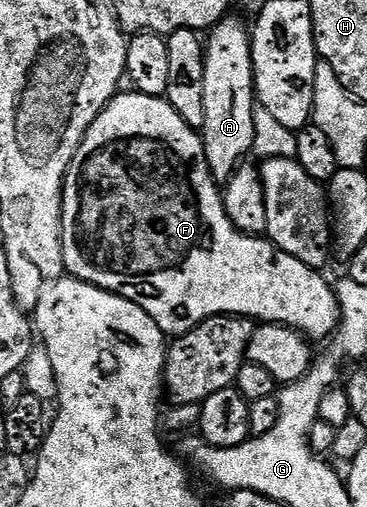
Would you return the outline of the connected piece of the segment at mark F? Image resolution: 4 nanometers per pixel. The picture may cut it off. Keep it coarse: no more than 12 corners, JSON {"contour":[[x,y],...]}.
{"contour":[[118,94],[65,175],[72,279],[169,338],[341,323],[334,285],[237,229],[198,129]]}

